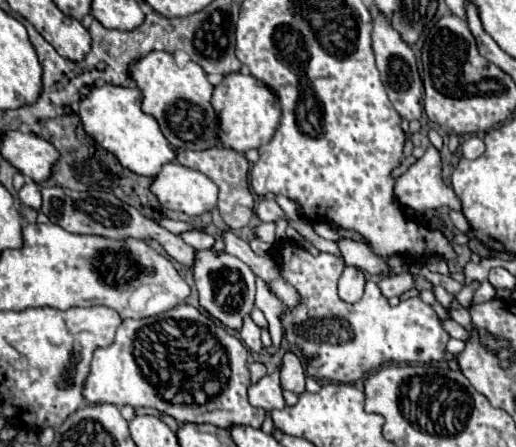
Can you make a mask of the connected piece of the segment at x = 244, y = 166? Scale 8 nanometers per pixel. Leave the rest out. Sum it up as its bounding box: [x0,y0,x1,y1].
[178,147,254,229]

